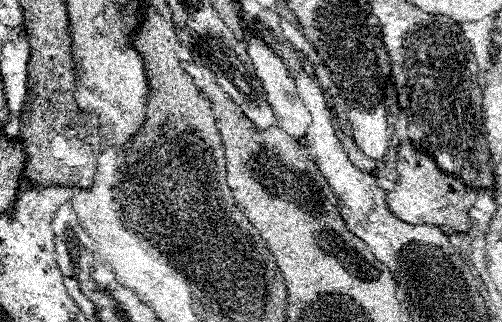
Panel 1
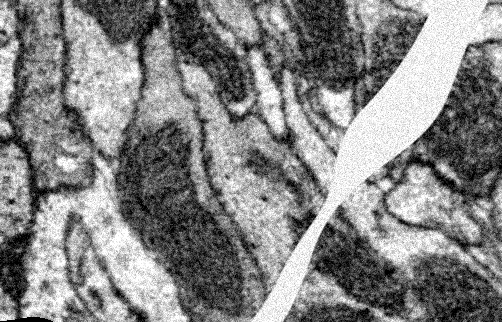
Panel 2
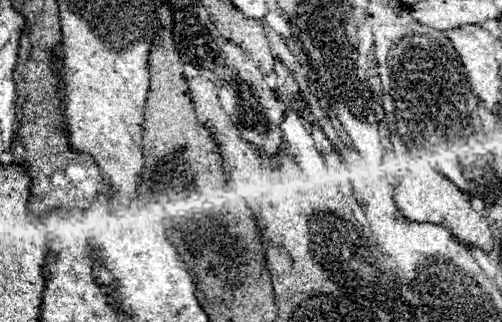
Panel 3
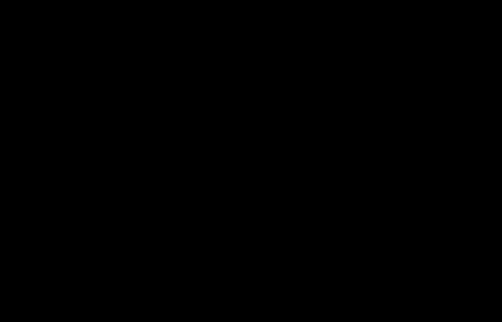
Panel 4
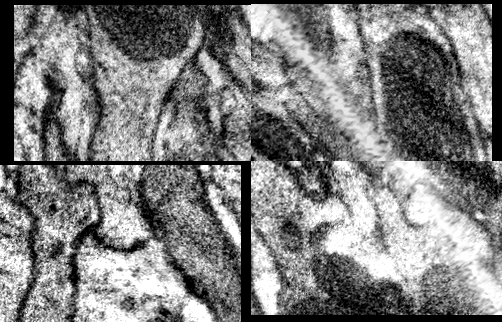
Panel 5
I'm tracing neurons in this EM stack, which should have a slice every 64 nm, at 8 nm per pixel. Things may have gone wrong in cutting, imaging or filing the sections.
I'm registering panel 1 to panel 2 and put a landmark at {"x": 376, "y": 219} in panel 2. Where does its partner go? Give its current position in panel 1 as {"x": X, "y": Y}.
{"x": 379, "y": 220}

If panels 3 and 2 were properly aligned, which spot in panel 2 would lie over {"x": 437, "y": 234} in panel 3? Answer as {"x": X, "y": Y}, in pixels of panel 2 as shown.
{"x": 437, "y": 243}

